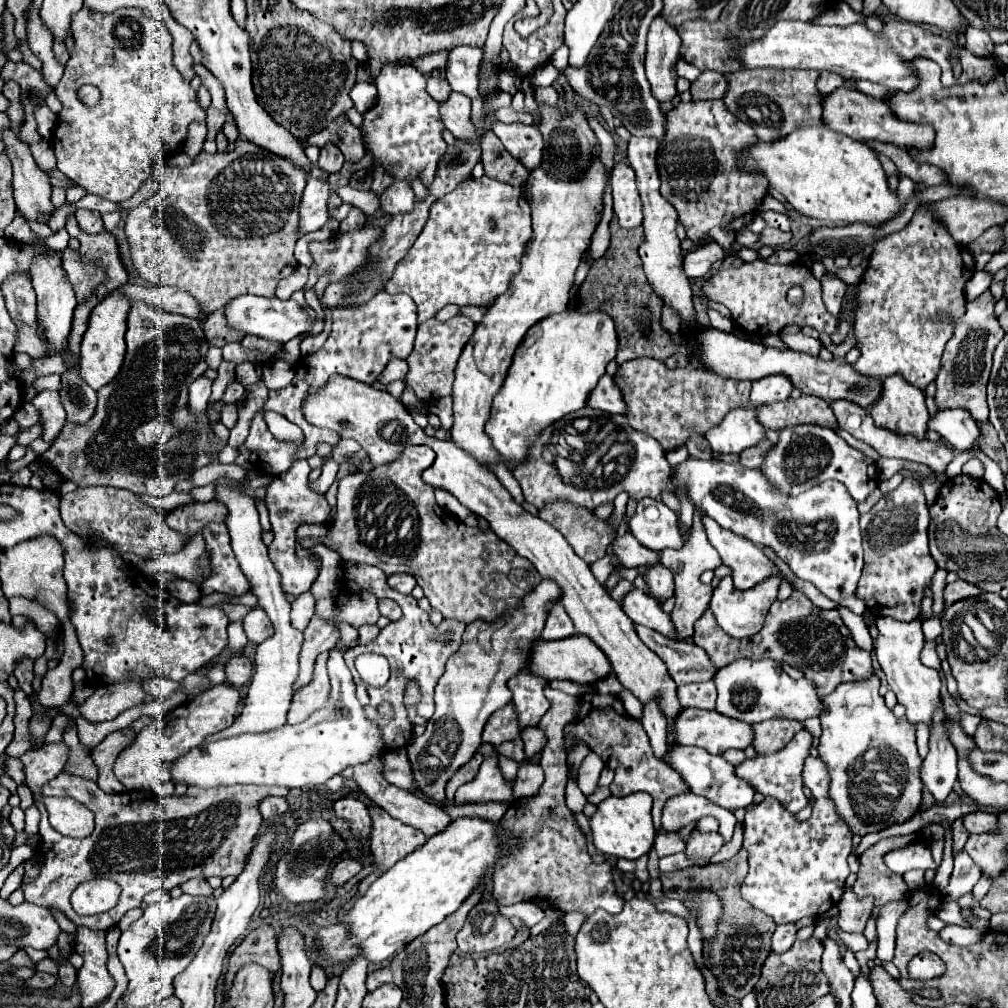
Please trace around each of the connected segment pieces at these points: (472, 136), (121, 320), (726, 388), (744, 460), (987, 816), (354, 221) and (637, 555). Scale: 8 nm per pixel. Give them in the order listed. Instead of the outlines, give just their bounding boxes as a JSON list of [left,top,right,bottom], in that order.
[[441,94,479,146],[81,290,131,390],[613,358,751,452],[739,440,773,468],[961,812,997,832],[339,208,365,234],[613,534,661,568]]

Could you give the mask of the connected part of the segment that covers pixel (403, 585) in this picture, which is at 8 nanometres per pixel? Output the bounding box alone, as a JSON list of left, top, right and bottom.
[387,574,415,594]

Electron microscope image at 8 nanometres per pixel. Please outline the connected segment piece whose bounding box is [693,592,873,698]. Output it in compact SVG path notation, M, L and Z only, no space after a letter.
M797 592L797 598L789 596L787 600L775 600L769 608L761 632L753 638L731 638L721 630L713 612L705 610L705 614L695 622L693 642L709 654L715 668L721 668L737 658L771 658L775 662L789 662L791 666L799 668L805 678L815 682L817 694L821 698L833 692L841 682L863 680L873 672L869 652L855 646L839 612L813 606L811 600L801 592Z

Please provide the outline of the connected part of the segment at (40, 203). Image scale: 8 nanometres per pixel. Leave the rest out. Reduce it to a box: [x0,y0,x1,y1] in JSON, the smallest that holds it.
[1,130,51,222]

